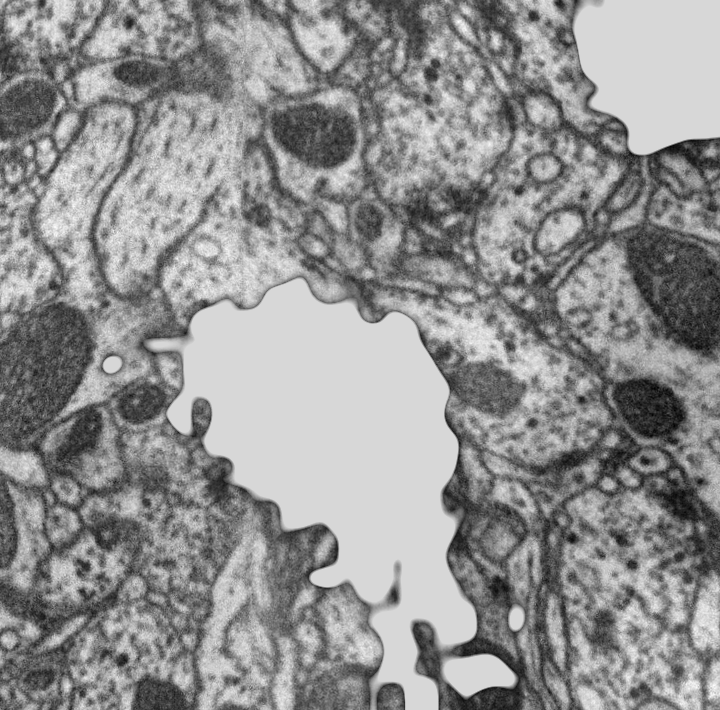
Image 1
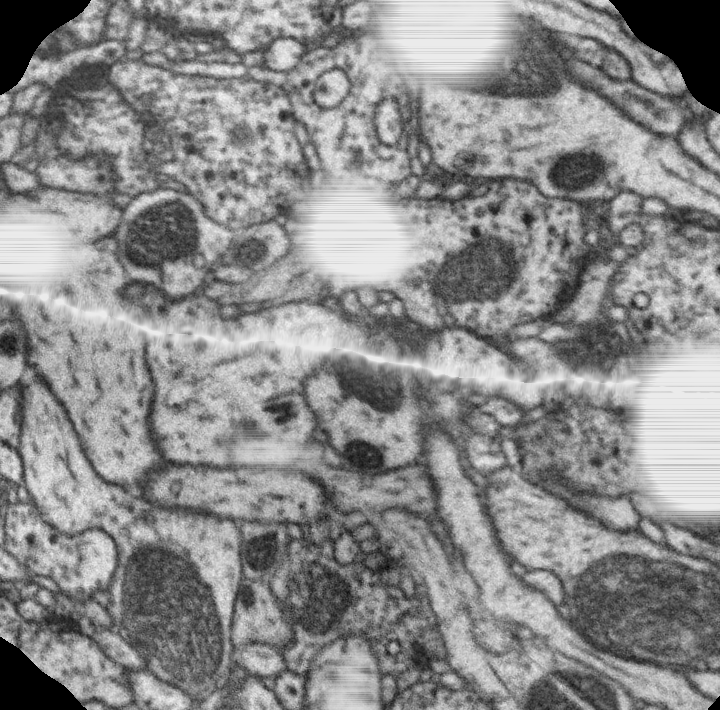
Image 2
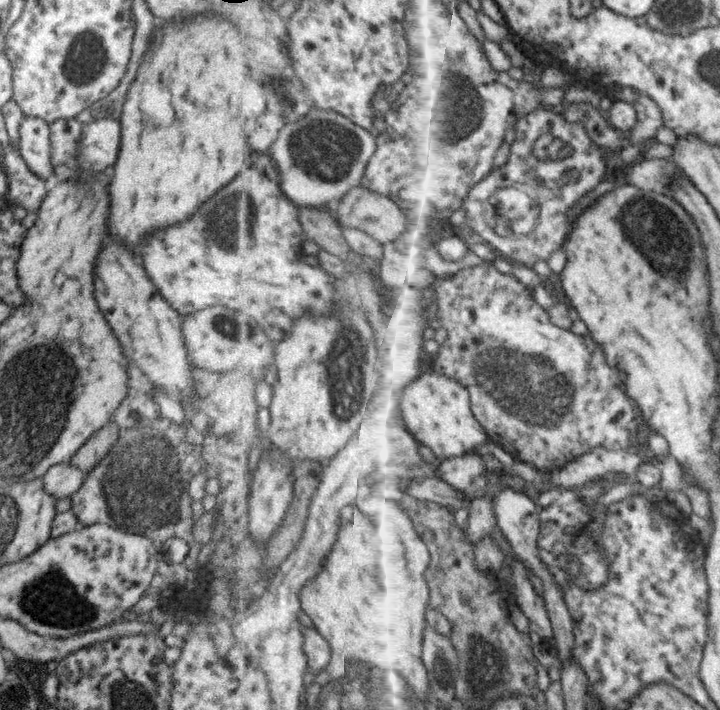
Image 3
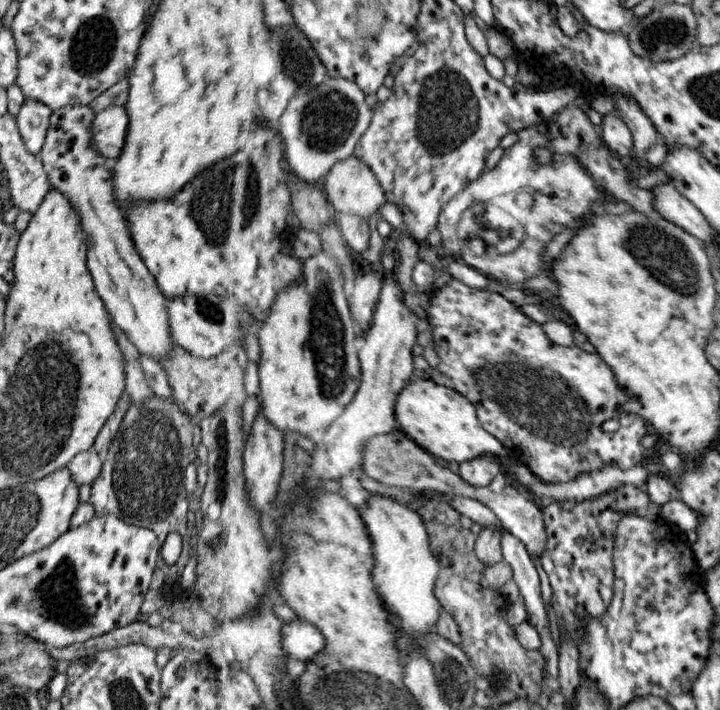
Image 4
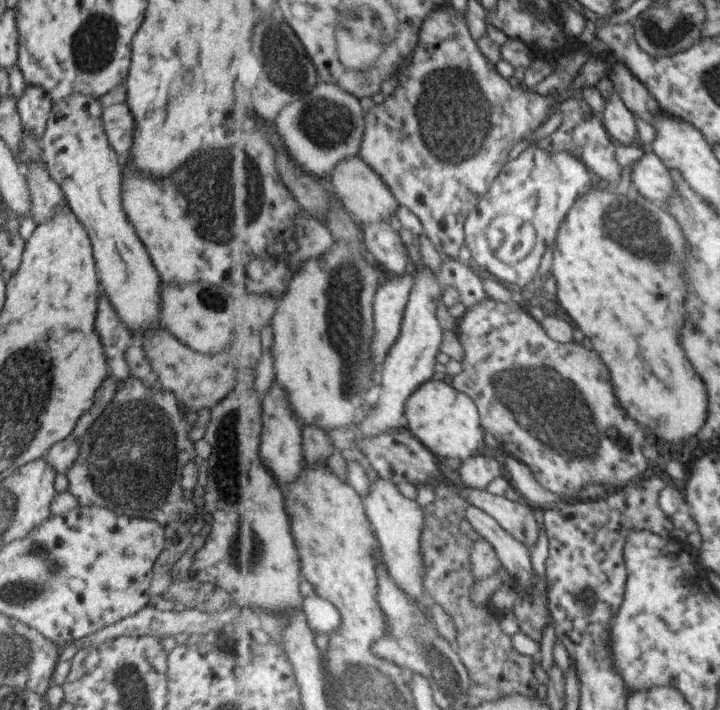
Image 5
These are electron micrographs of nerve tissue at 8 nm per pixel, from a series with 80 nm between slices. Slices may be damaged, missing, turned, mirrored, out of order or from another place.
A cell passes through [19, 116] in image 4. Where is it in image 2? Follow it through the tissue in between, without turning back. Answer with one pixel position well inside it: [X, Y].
[0, 458]

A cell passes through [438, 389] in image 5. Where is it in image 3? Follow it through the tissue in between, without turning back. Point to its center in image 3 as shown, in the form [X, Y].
[438, 412]

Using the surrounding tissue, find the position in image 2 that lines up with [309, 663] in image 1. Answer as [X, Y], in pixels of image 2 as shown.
[558, 605]

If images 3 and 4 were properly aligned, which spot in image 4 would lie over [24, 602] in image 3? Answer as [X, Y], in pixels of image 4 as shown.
[31, 604]

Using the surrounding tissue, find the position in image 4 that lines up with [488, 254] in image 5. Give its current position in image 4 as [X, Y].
[466, 244]

